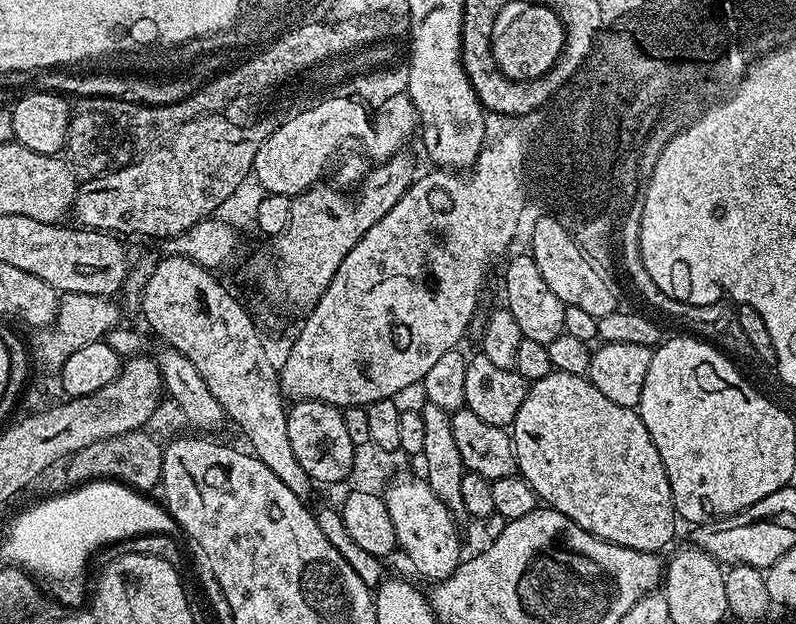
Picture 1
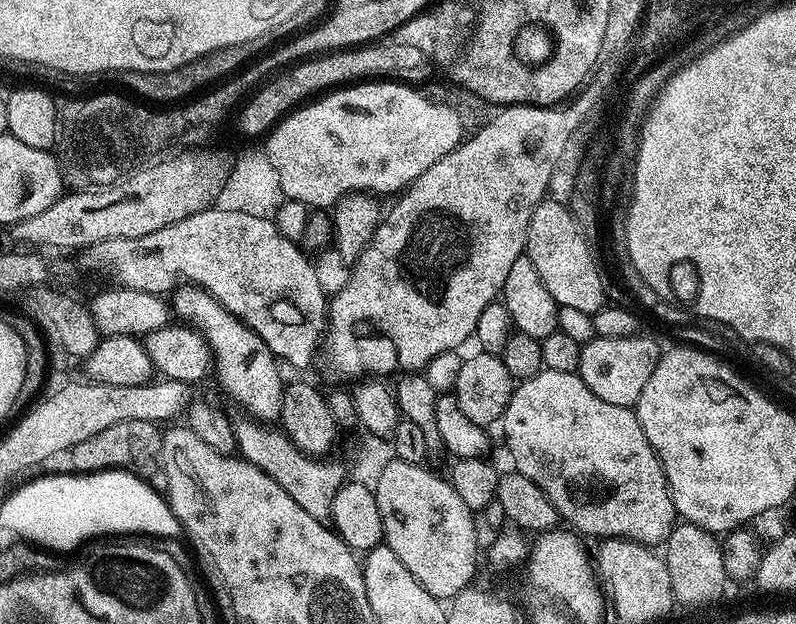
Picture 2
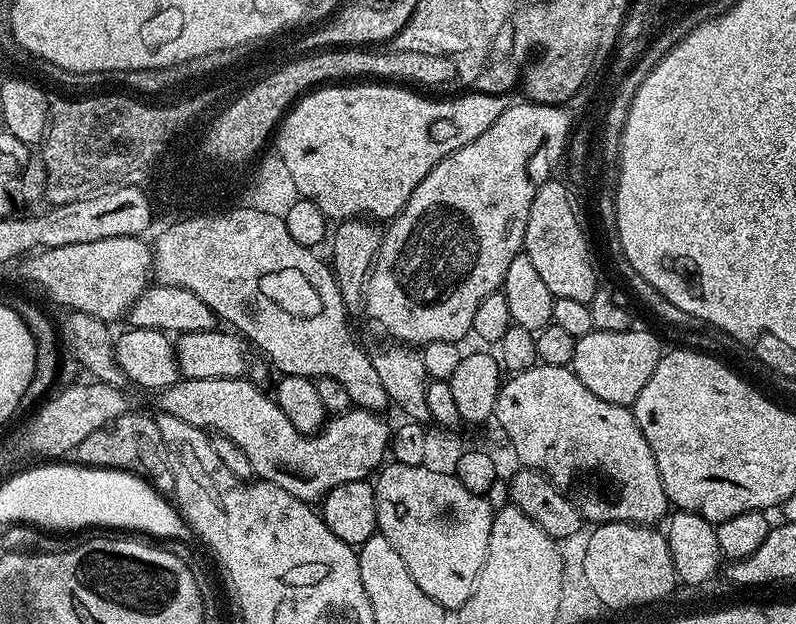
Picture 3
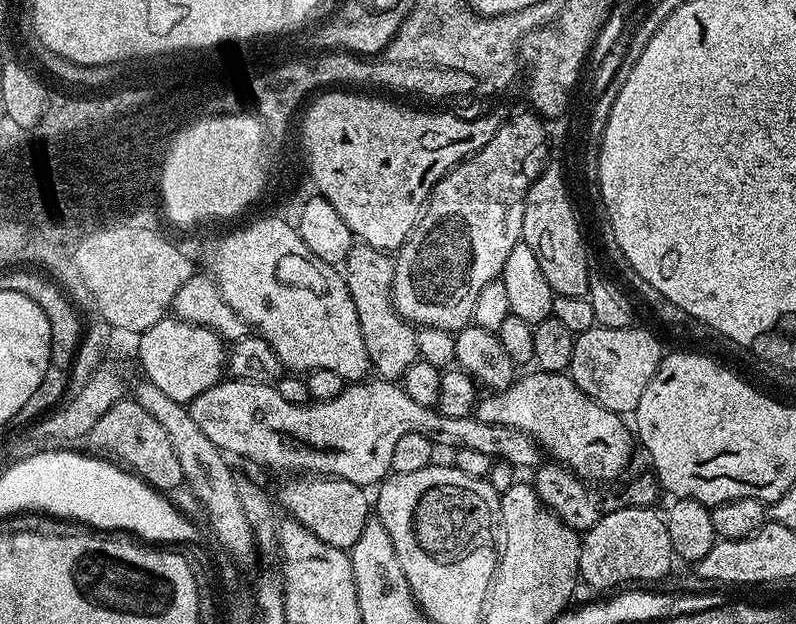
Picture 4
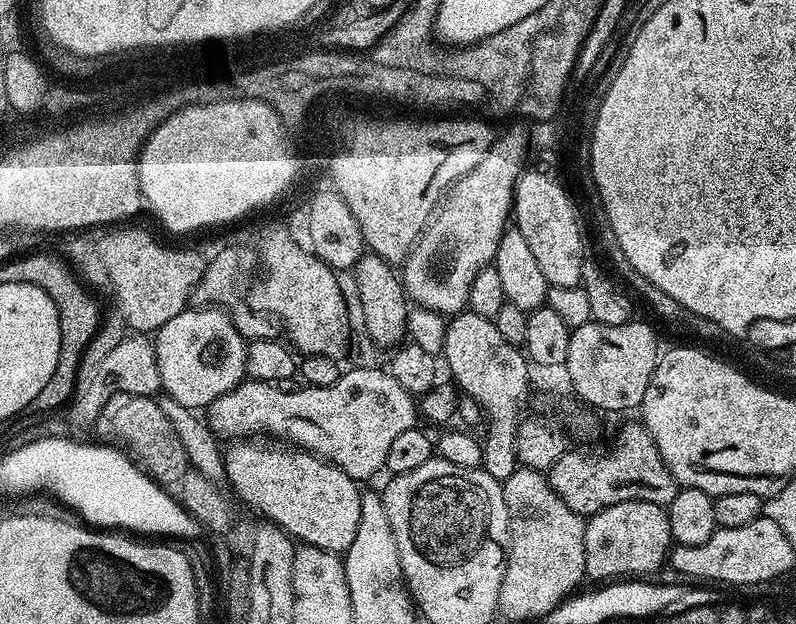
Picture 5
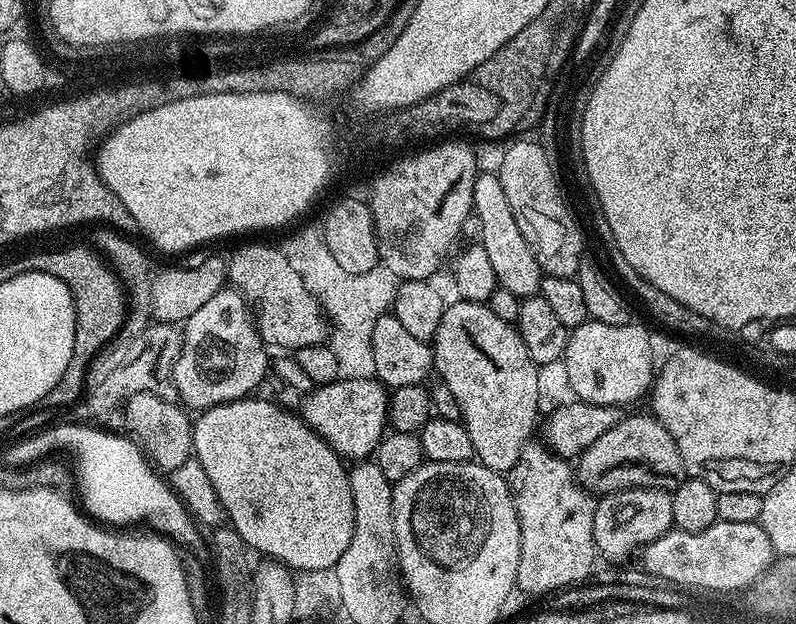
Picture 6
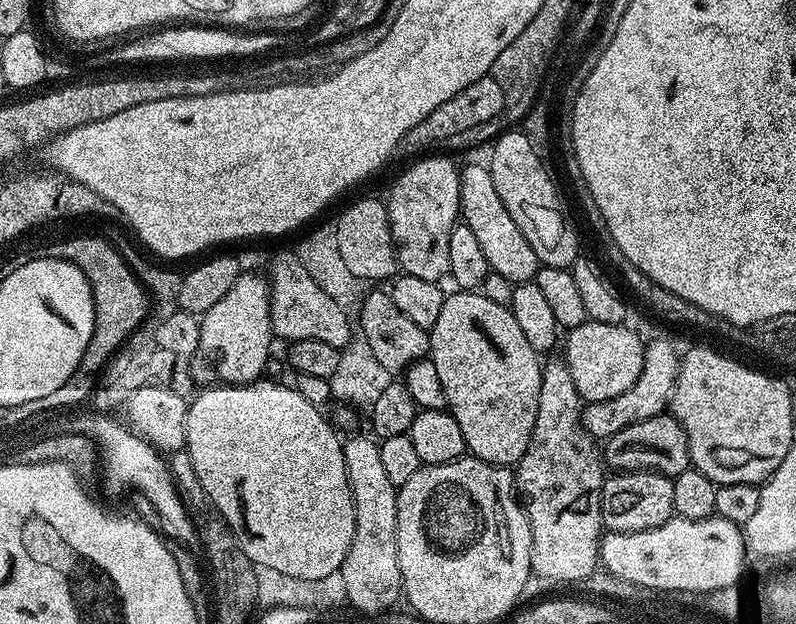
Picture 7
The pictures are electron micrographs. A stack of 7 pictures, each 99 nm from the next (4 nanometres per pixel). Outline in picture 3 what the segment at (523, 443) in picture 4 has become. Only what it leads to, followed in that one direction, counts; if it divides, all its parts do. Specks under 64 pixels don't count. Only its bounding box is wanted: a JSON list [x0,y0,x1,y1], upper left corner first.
[159,378,390,502]

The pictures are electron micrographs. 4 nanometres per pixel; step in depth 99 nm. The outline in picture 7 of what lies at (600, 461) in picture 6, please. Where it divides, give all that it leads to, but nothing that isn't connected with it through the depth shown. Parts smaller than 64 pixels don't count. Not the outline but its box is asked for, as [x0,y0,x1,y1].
[602,414,690,478]

